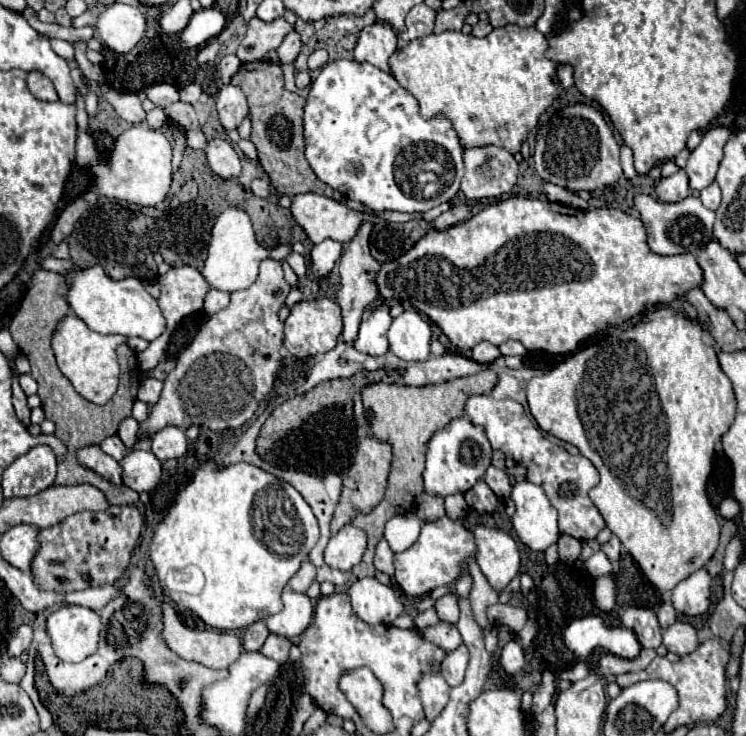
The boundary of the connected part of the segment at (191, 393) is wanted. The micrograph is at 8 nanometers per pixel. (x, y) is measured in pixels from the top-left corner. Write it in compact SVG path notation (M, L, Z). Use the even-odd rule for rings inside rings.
M265 259L259 267L255 283L243 291L231 293L231 303L209 317L209 321L195 335L191 345L177 357L177 367L167 375L161 399L151 407L149 417L139 425L143 433L155 433L167 425L187 429L191 425L209 425L213 431L235 429L253 417L261 399L273 391L275 377L281 369L281 345L283 345L283 321L279 319L279 309L285 305L291 285L283 279L281 263Z

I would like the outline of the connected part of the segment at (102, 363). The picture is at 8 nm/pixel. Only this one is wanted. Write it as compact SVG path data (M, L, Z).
M69 313L53 333L53 351L57 357L57 365L65 377L73 383L75 391L83 395L87 401L105 405L117 391L115 383L119 379L119 363L115 349L117 345L125 343L127 337L123 335L101 335L89 329L77 315Z

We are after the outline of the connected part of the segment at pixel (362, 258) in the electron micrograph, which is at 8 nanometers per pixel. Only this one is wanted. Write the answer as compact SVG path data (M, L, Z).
M363 221L359 225L357 235L351 239L351 243L345 249L345 253L341 257L341 263L339 263L341 289L337 293L337 303L339 303L341 313L343 313L343 333L341 333L341 339L345 343L353 343L355 341L357 329L359 329L359 323L361 323L361 315L363 315L365 307L369 303L373 303L375 297L377 297L375 279L377 279L377 273L379 273L379 265L377 265L377 261L373 261L373 257L369 253L369 233L371 233L371 227L373 227L371 221Z

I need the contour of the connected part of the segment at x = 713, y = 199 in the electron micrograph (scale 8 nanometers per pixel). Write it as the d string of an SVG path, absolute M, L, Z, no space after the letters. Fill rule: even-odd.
M715 181L707 189L701 191L701 201L711 211L715 211L719 207L719 203L721 203L721 191L719 191L719 185Z

